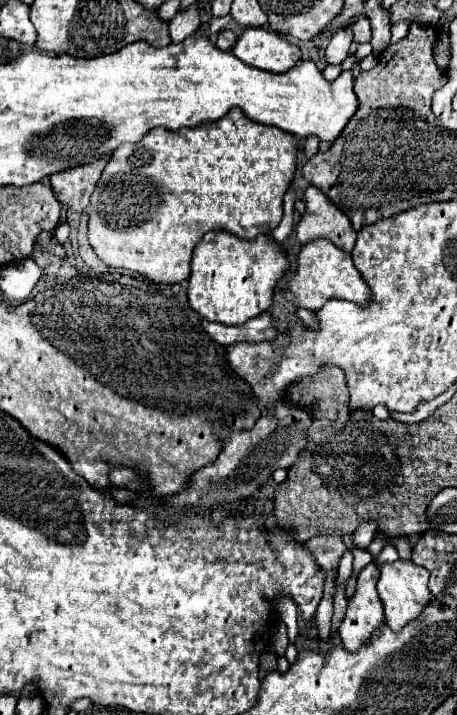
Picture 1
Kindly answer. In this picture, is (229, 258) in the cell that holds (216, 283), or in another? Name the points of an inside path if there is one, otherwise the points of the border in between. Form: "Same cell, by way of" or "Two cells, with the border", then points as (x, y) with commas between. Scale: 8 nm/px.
Same cell, by way of (226, 272)

